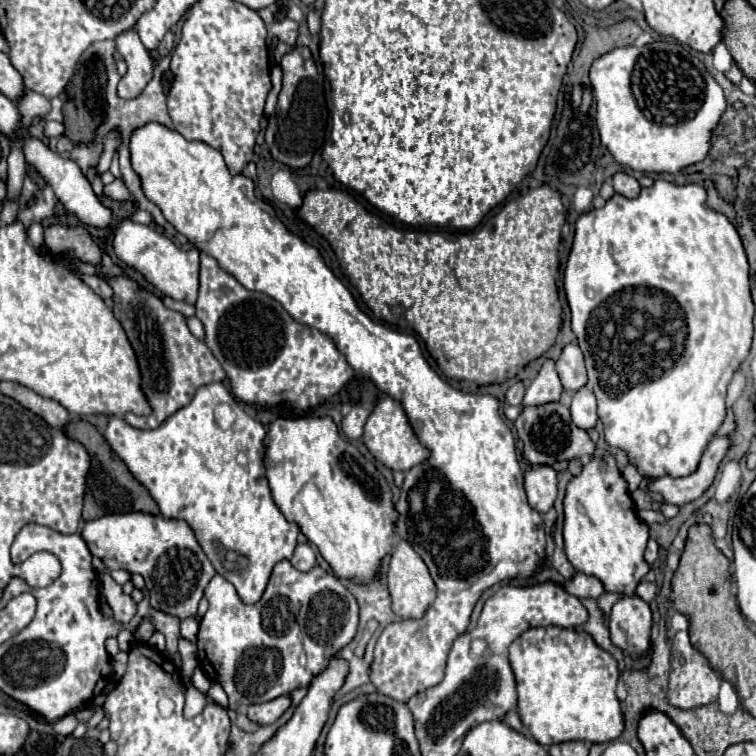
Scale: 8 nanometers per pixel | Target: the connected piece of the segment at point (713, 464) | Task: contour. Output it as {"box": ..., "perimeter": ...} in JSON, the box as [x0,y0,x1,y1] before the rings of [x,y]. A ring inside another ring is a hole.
{"box":[647,436,731,506],"perimeter":[[[715,436],[709,442],[707,450],[705,450],[705,454],[699,462],[699,468],[691,476],[683,476],[683,478],[671,478],[671,476],[649,478],[647,490],[661,494],[667,504],[683,506],[691,500],[697,500],[713,484],[717,468],[721,464],[721,460],[725,458],[729,446],[731,446],[729,436],[719,436],[719,438]]]}

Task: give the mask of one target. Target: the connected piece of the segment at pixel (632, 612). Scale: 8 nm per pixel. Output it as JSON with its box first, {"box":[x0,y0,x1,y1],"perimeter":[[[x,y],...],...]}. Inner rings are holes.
{"box":[609,596,651,656],"perimeter":[[[639,596],[617,600],[609,614],[611,642],[625,654],[645,656],[651,644],[651,608]]]}

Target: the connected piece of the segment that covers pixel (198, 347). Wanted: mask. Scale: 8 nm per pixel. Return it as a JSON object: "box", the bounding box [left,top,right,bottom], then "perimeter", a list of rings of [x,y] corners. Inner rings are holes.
{"box":[107,274,225,430],"perimeter":[[[125,274],[107,278],[107,284],[113,288],[113,302],[123,312],[121,322],[127,328],[127,338],[139,362],[141,388],[152,407],[149,416],[125,414],[125,420],[141,430],[157,428],[167,416],[189,404],[191,396],[199,386],[209,382],[223,382],[225,370],[215,360],[205,342],[197,340],[189,332],[187,318],[181,312],[169,310],[159,296],[147,290],[147,286],[139,284],[137,280]]]}

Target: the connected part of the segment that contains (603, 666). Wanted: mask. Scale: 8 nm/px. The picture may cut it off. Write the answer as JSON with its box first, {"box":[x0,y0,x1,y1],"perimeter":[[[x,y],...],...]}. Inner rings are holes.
{"box":[509,626,625,744],"perimeter":[[[557,626],[549,628],[531,628],[515,638],[509,646],[509,662],[517,682],[517,714],[531,736],[543,744],[559,744],[569,740],[583,742],[611,742],[621,736],[625,728],[625,718],[621,712],[621,702],[615,694],[619,668],[615,658],[599,648],[589,634],[579,634],[575,630],[565,630]]]}

